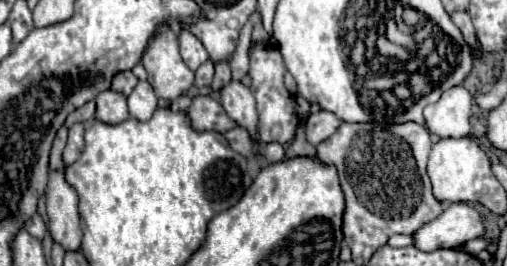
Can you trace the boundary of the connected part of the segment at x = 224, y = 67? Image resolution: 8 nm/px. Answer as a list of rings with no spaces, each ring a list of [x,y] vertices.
[[[222,60],[222,62],[216,62],[214,68],[216,68],[216,74],[214,74],[214,80],[212,80],[212,88],[220,90],[224,84],[228,84],[232,80],[230,64],[226,60]]]

